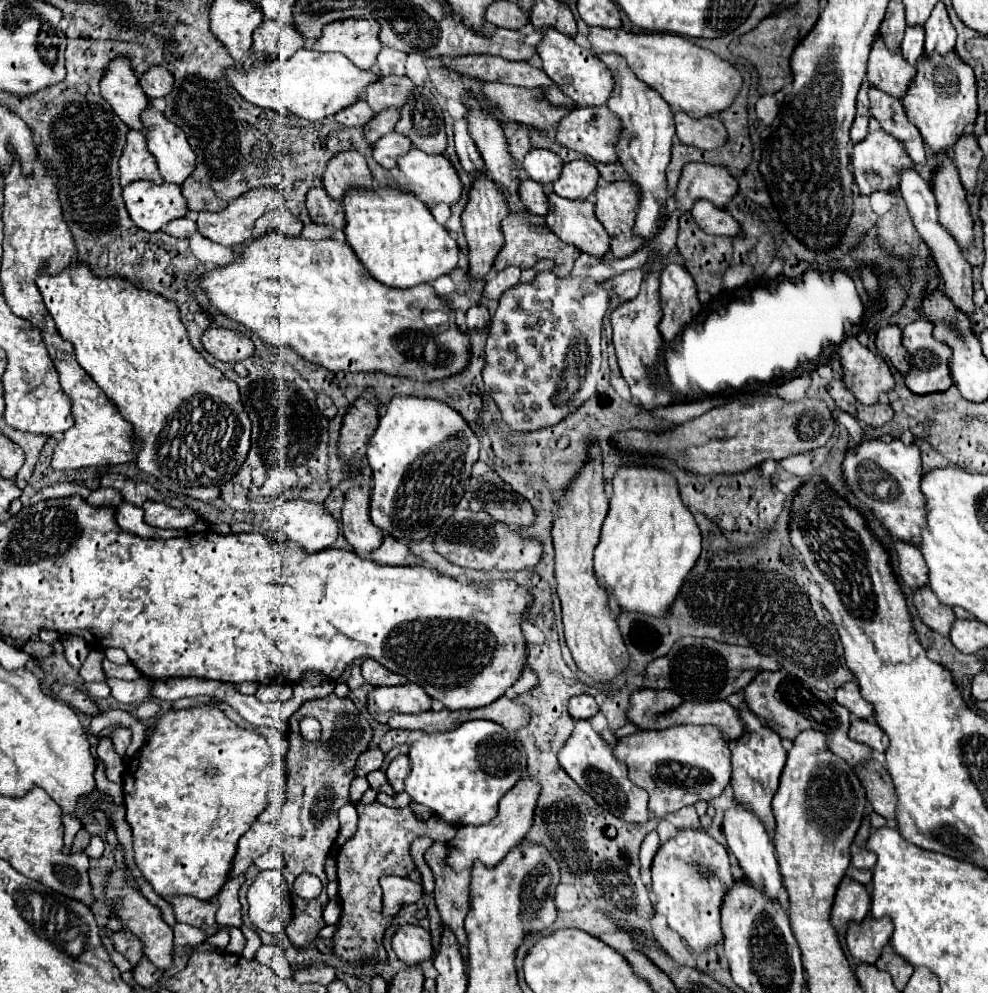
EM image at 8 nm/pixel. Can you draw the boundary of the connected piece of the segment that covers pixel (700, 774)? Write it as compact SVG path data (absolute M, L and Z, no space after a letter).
M670 726L664 730L640 730L624 736L612 750L614 758L628 766L628 778L650 794L650 812L662 818L696 800L712 800L730 782L730 750L722 732L714 726Z

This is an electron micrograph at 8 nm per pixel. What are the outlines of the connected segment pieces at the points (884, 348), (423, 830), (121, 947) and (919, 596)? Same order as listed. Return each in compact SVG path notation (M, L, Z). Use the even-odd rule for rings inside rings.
M886 326L878 332L876 336L876 348L880 354L884 354L892 366L896 370L900 370L902 374L906 374L906 370L910 368L908 362L906 362L906 352L904 352L904 346L902 346L902 330L898 326Z
M378 802L356 806L358 810L358 830L356 834L342 846L338 854L338 884L340 884L340 928L334 934L334 952L354 964L362 958L370 958L372 962L384 962L386 950L382 946L382 936L386 926L392 924L392 918L382 914L382 888L378 886L380 876L402 876L414 870L414 862L410 856L410 844L418 836L428 836L436 842L450 842L456 834L456 828L446 824L446 820L438 820L438 816L430 816L428 820L420 820L410 806L406 808L388 808Z
M120 930L120 932L116 932L116 934L120 934L120 940L114 940L114 944L116 944L114 950L120 952L132 966L136 966L138 960L142 958L142 944L140 944L138 938L136 938L134 934L130 934L130 932Z
M928 586L914 592L914 604L926 626L930 626L932 630L936 630L942 636L948 636L952 622L956 620L950 606L942 604Z

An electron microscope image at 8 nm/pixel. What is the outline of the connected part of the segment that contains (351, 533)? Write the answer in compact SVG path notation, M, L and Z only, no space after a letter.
M350 488L342 506L344 538L358 554L368 554L382 544L384 534L370 522L370 490Z

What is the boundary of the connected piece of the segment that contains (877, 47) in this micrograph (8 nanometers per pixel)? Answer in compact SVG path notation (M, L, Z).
M876 36L868 60L868 72L866 72L868 82L900 100L906 94L914 74L916 68L910 68L910 64L906 64L902 52L900 50L890 52L884 40Z

